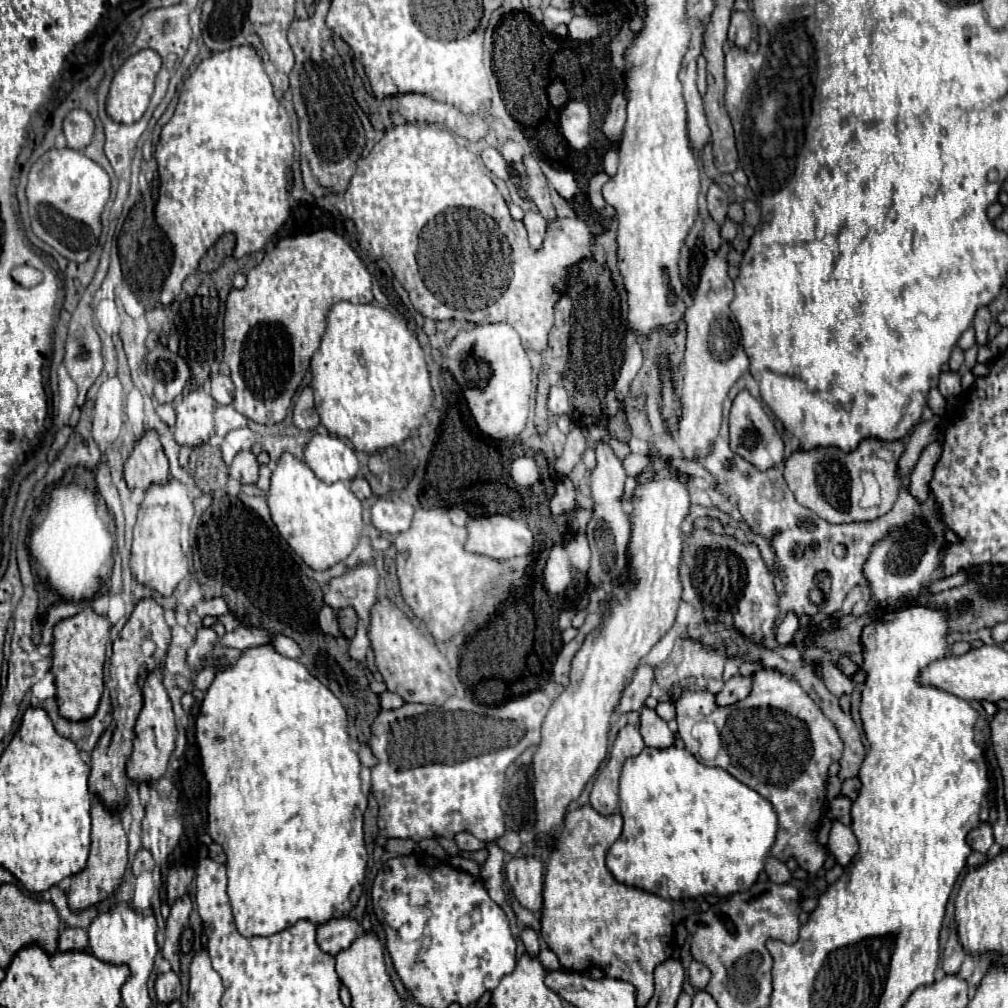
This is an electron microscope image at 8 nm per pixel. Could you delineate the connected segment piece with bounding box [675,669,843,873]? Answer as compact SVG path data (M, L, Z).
M771 669L757 671L747 699L731 707L715 707L711 693L687 693L683 689L675 709L679 737L687 751L699 759L699 741L691 735L691 729L699 721L715 723L723 739L723 749L717 759L701 763L725 769L773 805L779 817L779 829L771 855L779 861L795 857L805 871L817 873L827 857L825 847L817 843L817 827L825 805L827 769L843 755L843 741L833 721L821 713L795 679Z

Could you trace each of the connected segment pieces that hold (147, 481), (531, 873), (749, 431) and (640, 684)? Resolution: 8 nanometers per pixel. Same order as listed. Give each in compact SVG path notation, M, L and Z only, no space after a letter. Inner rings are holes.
M145 431L145 435L135 443L131 457L125 461L125 481L129 489L147 489L153 483L163 483L169 477L169 461L163 453L159 437L155 431Z
M515 857L505 867L507 883L513 887L517 901L531 909L539 911L543 905L543 863L537 857Z
M743 389L733 401L731 415L729 415L729 431L731 431L731 449L737 455L741 455L745 461L753 463L759 471L767 471L783 461L783 439L779 439L761 403L755 397L751 397L747 389Z
M641 663L631 679L631 683L625 687L621 701L617 705L617 711L639 711L645 705L645 699L651 695L651 683L655 681L655 669L647 663Z

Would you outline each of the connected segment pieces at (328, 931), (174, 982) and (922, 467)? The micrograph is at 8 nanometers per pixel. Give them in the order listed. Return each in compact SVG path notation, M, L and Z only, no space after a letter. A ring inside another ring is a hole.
M349 917L331 919L329 923L325 923L317 929L317 945L321 947L321 951L325 951L329 955L337 955L339 951L347 949L353 943L353 939L357 937L355 927L357 927L357 923Z
M173 971L161 973L155 981L155 993L161 1003L171 1003L181 997L181 983Z
M937 441L929 443L929 445L923 449L923 453L921 453L921 457L919 457L919 461L917 461L917 465L915 465L911 477L909 477L907 489L909 489L909 493L911 493L919 503L925 501L927 495L929 495L929 487L927 487L927 485L929 485L929 481L931 481L931 473L933 473L933 467L935 467L937 459L939 459L939 453L941 453L941 445L939 445Z

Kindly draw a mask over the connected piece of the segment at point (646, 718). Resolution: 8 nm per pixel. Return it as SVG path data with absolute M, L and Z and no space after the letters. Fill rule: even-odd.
M643 709L641 711L641 727L639 727L643 741L647 747L671 747L673 745L673 733L669 731L667 723L653 711Z

